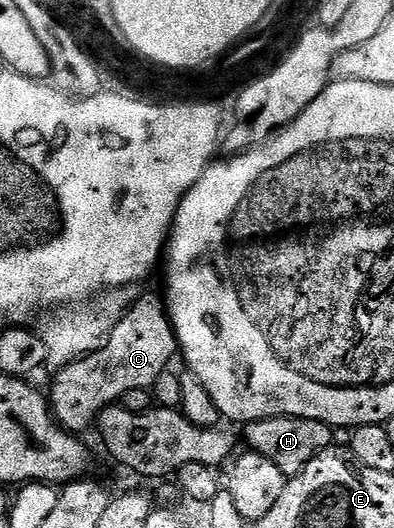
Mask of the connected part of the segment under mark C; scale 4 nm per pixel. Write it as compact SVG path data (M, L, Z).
M141 295L128 309L128 314L114 327L114 331L104 340L104 346L87 357L81 357L78 361L71 361L63 369L55 374L52 381L52 393L50 392L50 404L52 416L61 423L68 421L92 421L99 418L100 412L115 405L125 395L126 391L135 389L152 389L159 377L169 368L168 365L178 353L176 332L172 330L172 321L168 318L168 311L163 300L156 297Z

